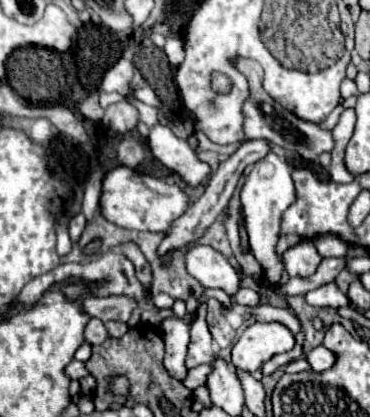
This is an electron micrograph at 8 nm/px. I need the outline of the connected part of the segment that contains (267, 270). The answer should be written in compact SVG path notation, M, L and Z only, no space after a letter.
M270 152L262 160L258 160L252 166L250 174L246 176L240 200L242 200L242 210L244 210L246 232L248 232L248 238L250 238L250 250L254 254L254 258L258 260L258 264L262 266L266 280L270 284L278 284L280 282L280 274L284 272L284 266L282 266L280 256L274 252L274 246L278 242L280 218L282 218L284 210L296 200L294 182L292 182L288 164L280 156L276 156L274 152Z

